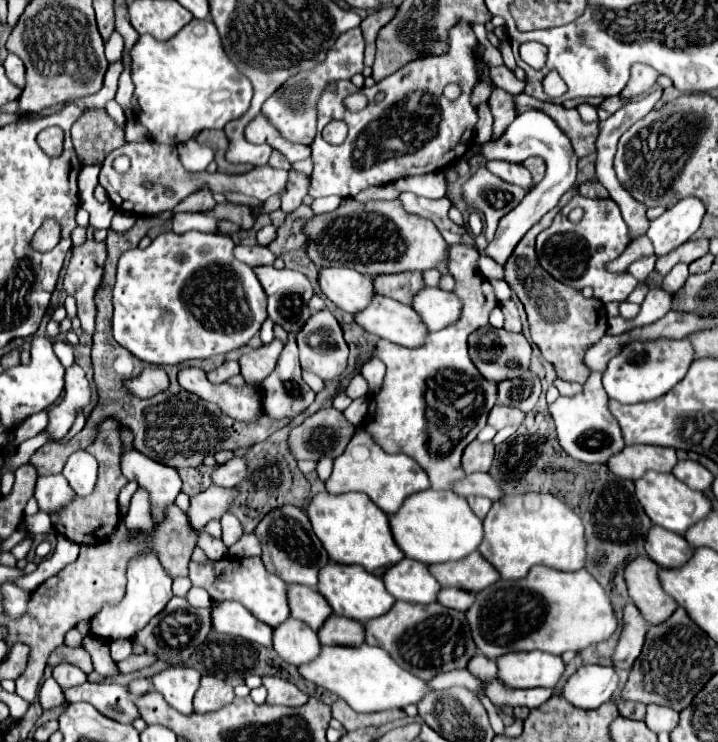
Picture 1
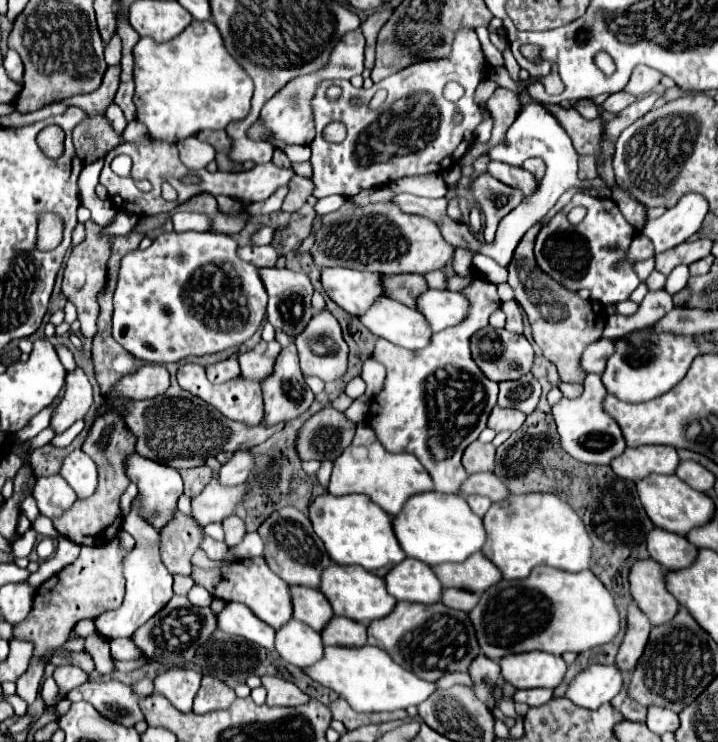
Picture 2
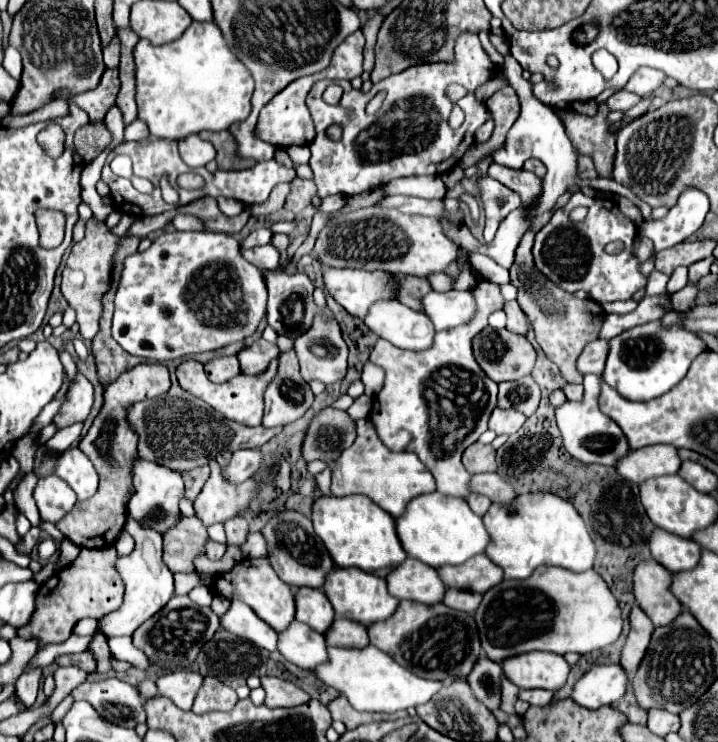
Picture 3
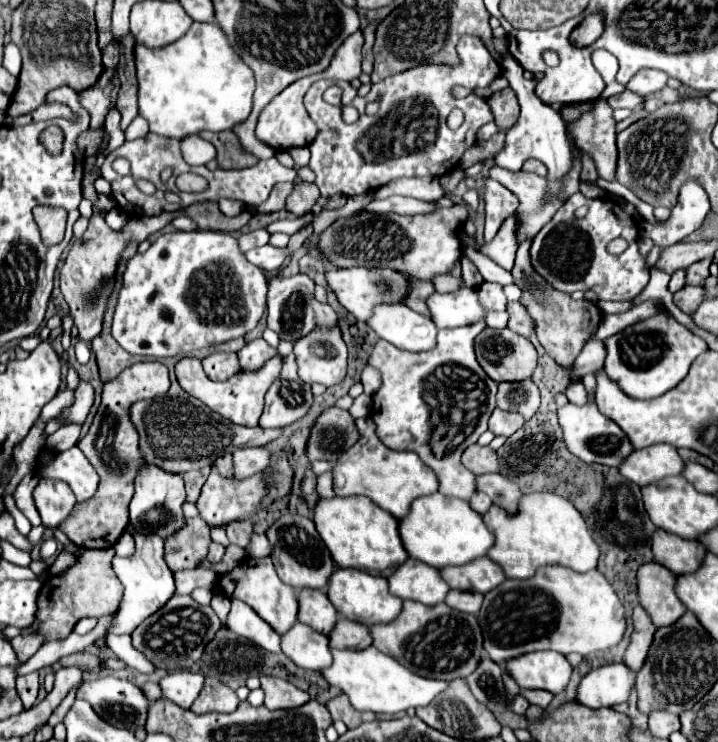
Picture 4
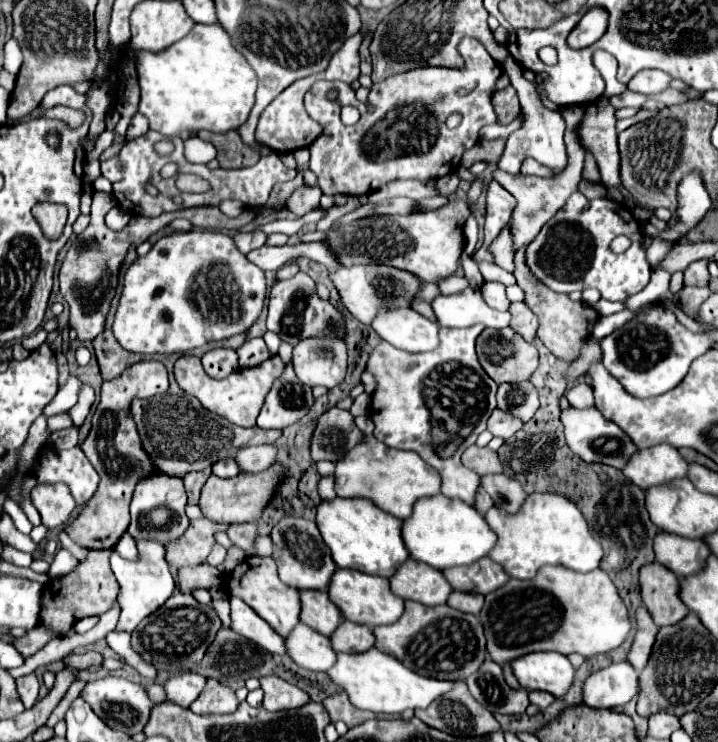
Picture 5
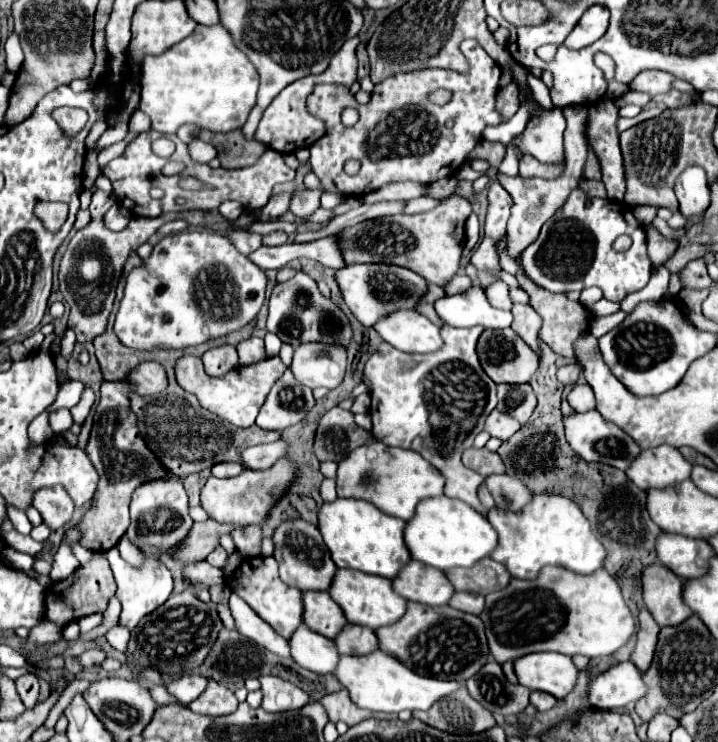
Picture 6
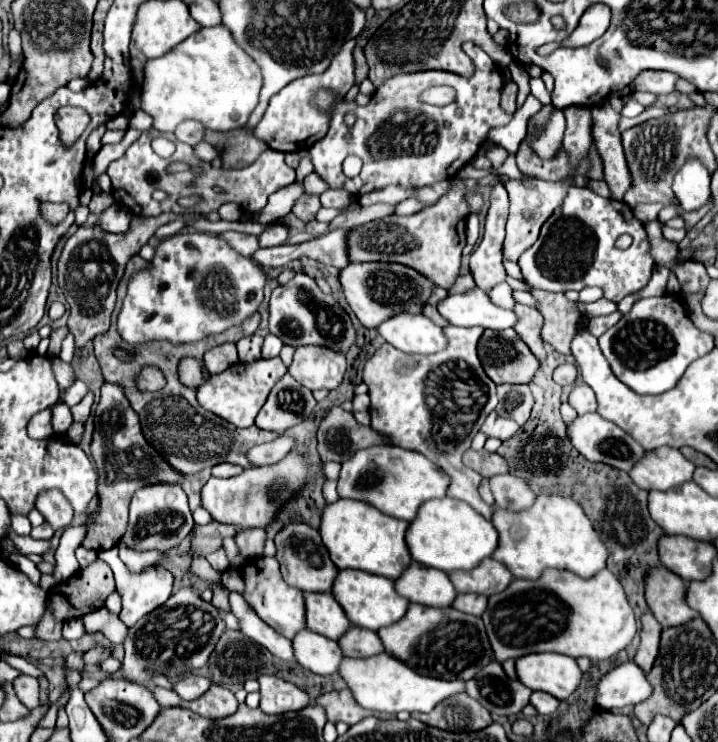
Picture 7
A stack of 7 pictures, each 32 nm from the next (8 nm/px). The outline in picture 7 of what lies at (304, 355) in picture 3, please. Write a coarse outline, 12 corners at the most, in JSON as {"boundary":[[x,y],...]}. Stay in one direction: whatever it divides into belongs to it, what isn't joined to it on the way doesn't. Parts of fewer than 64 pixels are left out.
{"boundary":[[296,348],[288,370],[310,390],[334,390],[346,356],[332,348]]}

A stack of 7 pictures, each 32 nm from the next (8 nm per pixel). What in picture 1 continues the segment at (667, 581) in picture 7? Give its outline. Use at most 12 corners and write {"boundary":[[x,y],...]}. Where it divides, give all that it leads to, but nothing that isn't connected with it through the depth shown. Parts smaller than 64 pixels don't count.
{"boundary":[[628,562],[628,596],[648,624],[662,624],[676,602],[662,590],[658,564]]}

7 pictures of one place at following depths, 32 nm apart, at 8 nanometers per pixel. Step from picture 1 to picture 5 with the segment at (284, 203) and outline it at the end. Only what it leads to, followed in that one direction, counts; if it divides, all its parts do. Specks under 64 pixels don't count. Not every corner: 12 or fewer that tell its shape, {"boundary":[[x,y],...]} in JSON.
{"boundary":[[300,186],[286,208],[304,216],[318,206],[318,186]]}

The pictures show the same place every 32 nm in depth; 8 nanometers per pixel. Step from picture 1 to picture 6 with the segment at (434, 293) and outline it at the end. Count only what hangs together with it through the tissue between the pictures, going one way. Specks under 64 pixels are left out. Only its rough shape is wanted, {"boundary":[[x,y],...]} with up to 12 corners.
{"boundary":[[482,288],[444,296],[434,308],[446,326],[502,330],[512,312],[490,306]]}

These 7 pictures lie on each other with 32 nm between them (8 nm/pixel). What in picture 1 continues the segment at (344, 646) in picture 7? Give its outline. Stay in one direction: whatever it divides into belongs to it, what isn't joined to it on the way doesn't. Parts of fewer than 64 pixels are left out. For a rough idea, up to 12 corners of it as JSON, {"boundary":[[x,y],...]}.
{"boundary":[[330,614],[316,632],[320,644],[360,646],[364,626]]}

